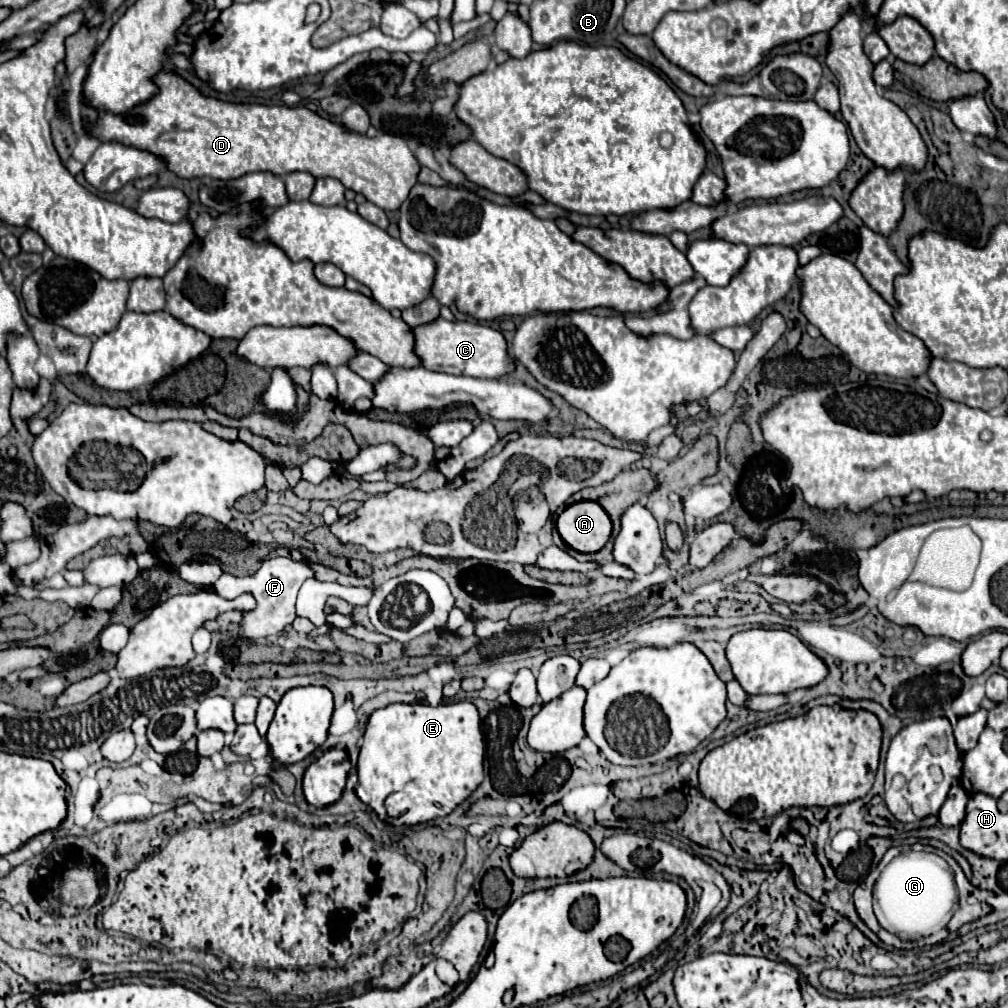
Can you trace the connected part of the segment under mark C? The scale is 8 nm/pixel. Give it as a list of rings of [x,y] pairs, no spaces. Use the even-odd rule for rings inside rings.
[[[438,317],[430,323],[412,327],[412,335],[414,335],[414,355],[420,359],[422,367],[430,371],[494,379],[514,369],[506,353],[504,335],[486,325],[468,321],[446,321]]]

